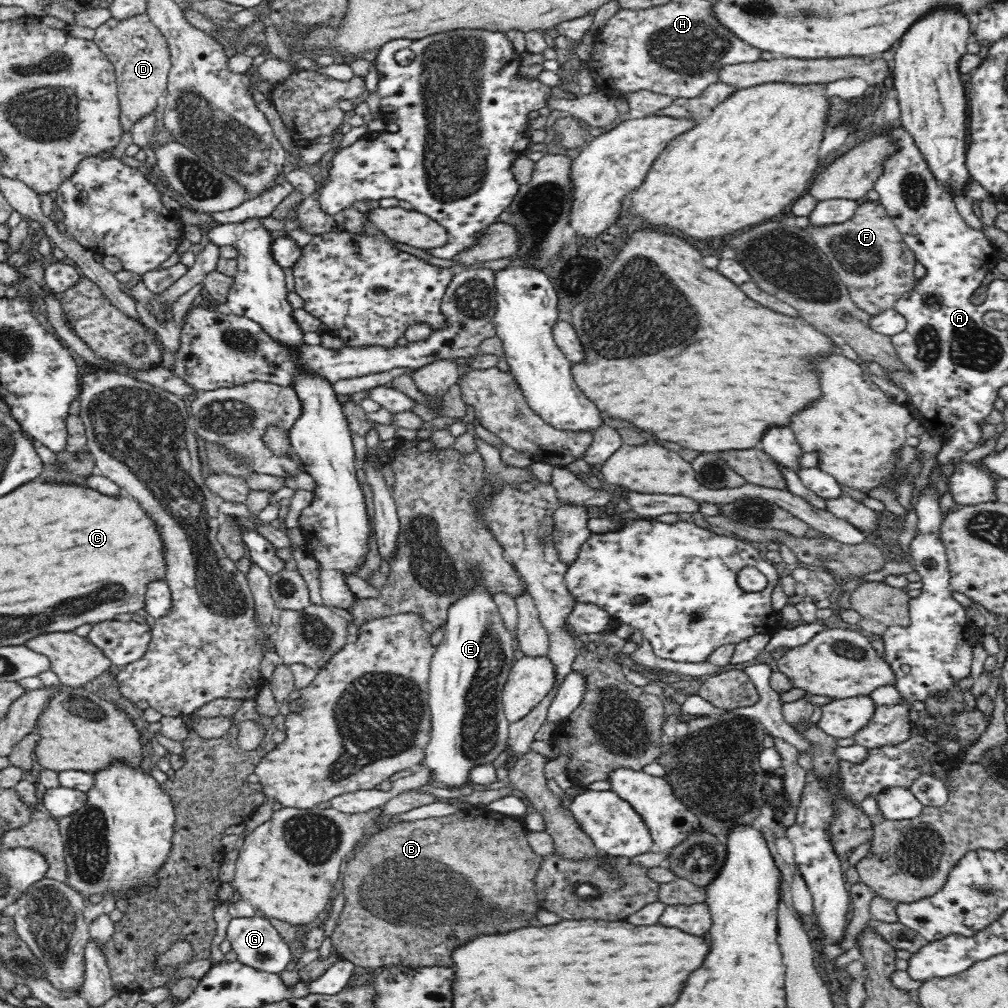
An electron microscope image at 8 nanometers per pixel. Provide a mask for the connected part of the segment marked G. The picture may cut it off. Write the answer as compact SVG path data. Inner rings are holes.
M263 916L231 918L227 927L226 939L230 941L231 948L238 955L238 960L248 967L268 973L282 973L286 966L292 962L292 954L286 942L278 935L276 927L264 919Z

